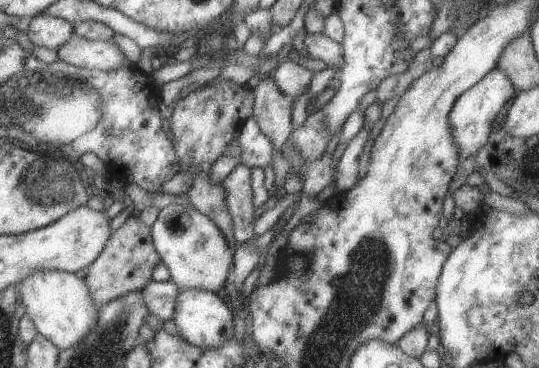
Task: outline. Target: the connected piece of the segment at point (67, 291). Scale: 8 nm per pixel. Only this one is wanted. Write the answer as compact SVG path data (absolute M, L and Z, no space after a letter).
M41 270L19 284L18 294L26 314L35 320L40 334L49 338L59 350L69 350L97 330L99 310L106 304L95 302L89 284L77 274L61 270Z

